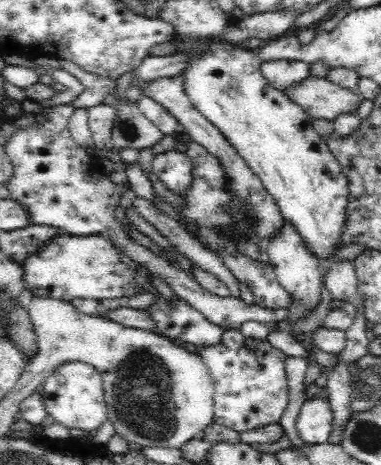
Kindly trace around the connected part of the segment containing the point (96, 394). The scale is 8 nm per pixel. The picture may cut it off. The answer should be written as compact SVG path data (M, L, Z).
M69 362L56 369L40 386L40 395L54 421L66 428L95 431L107 420L103 382L100 373L84 362Z

